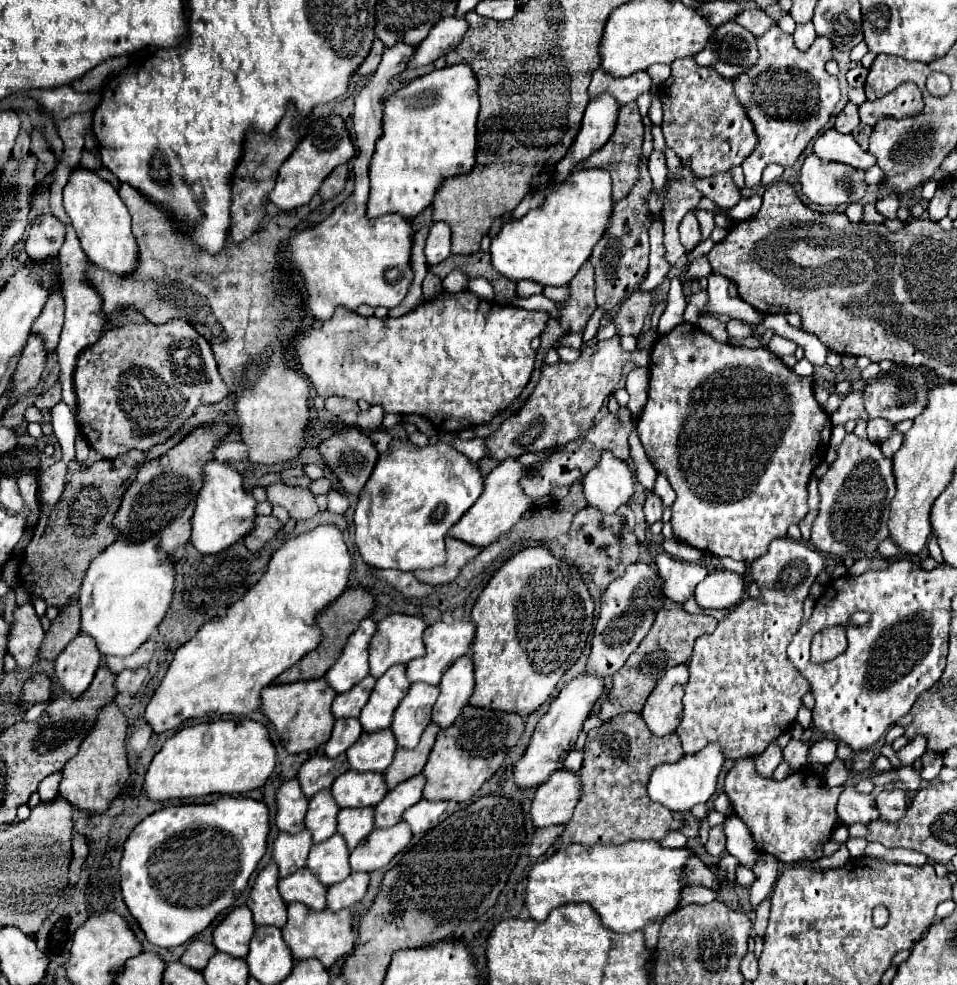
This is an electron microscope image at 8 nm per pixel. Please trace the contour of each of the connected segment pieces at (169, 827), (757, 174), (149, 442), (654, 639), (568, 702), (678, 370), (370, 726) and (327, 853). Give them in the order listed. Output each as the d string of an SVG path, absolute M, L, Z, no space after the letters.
M220 796L210 804L166 806L144 818L124 842L120 860L120 890L126 908L136 918L148 942L172 948L202 932L246 888L256 864L266 852L268 808L246 796Z
M772 26L758 36L756 42L760 52L758 64L734 78L734 92L758 136L756 150L742 162L746 188L756 188L760 184L762 172L768 164L794 164L808 142L828 124L840 100L840 82L824 68L826 62L834 58L836 50L830 40L818 36L806 52L800 52L790 34Z
M184 320L166 324L124 322L110 328L96 344L86 348L76 360L74 392L78 398L78 424L88 444L104 458L116 458L132 448L150 450L174 436L198 406L210 406L230 394L220 380L210 344Z
M664 598L662 608L656 612L654 624L646 638L640 642L640 646L632 652L632 656L626 660L626 664L612 676L612 686L608 696L600 702L598 718L610 720L612 716L626 714L626 712L640 712L646 698L654 690L656 682L666 674L668 668L674 668L678 664L686 664L692 656L692 648L696 638L700 638L704 632L714 632L716 618L708 614L688 614L680 608L680 604L674 604L672 600Z
M582 674L578 678L574 678L572 682L568 682L558 696L550 702L548 712L540 718L540 722L534 728L534 734L528 742L528 748L524 752L524 756L514 764L512 770L512 780L516 786L520 788L532 788L532 786L540 786L542 782L548 780L548 776L554 770L562 768L562 762L566 758L566 754L574 748L574 742L582 730L584 720L588 718L594 702L602 696L604 690L604 680L596 678L596 676L588 676Z
M682 322L678 324L672 332L660 336L650 354L650 388L648 388L648 402L638 416L638 436L640 442L646 450L648 460L656 468L656 472L666 474L670 486L676 492L676 502L672 504L672 530L674 538L686 546L698 548L700 552L710 552L714 556L728 556L732 560L742 560L750 562L758 556L762 556L768 548L768 544L774 538L786 538L788 526L798 524L806 512L806 498L808 498L808 482L814 472L814 468L824 462L828 442L830 442L830 432L832 432L832 422L830 416L822 410L822 406L816 402L814 392L812 392L812 376L796 376L776 354L772 354L766 348L742 348L742 346L732 346L728 342L718 342L710 334L702 332L698 326Z
M398 664L390 668L376 682L374 692L370 694L366 706L358 716L364 732L378 732L378 730L390 728L394 708L400 704L400 700L406 696L410 688L410 682L406 680L404 672L406 672L406 666Z
M334 834L332 838L312 846L306 866L310 868L310 872L318 876L318 880L324 886L332 886L342 882L352 872L348 864L348 856L350 852L346 850L344 838Z

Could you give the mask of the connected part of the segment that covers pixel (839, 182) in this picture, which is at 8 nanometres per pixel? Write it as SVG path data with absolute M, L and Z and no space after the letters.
M814 154L804 158L798 170L798 182L804 194L816 204L850 204L858 202L866 194L864 172L850 168L848 164L826 162Z

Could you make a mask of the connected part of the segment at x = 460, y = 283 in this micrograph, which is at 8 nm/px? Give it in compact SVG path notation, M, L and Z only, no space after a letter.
M454 270L444 278L446 292L460 292L460 290L466 288L466 284L468 284L468 276L464 272L460 272L460 270Z

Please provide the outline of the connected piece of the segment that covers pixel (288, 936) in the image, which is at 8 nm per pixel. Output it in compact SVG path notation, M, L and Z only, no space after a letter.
M290 904L288 906L288 922L282 928L282 938L288 944L294 960L308 960L316 958L320 960L326 968L330 968L338 958L348 954L354 948L356 936L352 930L352 912L342 910L342 912L310 912L304 904Z

